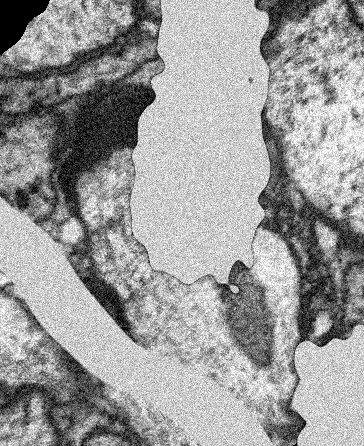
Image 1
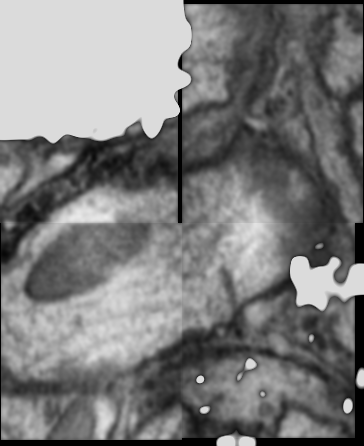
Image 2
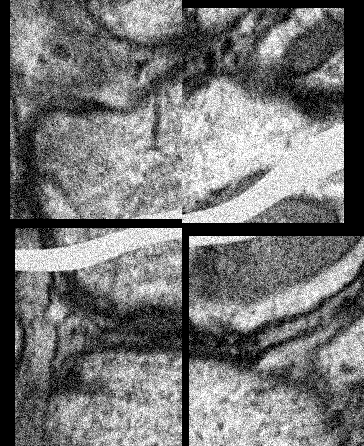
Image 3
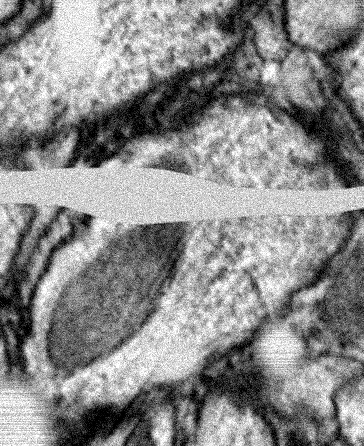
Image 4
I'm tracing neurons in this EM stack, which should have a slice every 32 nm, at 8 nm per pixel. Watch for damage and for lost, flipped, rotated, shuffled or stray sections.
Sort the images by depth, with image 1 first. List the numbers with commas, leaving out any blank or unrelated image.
1, 2, 3, 4

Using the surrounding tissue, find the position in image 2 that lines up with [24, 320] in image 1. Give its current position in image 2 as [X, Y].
[229, 358]

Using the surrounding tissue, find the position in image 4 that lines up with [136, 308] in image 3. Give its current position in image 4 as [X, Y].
[209, 115]

